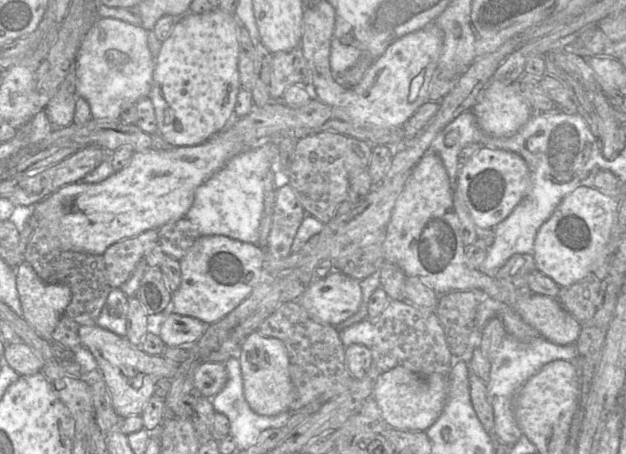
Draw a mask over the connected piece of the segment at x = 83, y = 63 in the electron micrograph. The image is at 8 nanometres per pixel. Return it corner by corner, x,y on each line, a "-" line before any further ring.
100,18
83,37
76,55
76,95
89,103
92,118
119,119
123,108
149,96
154,67
145,28
114,18

